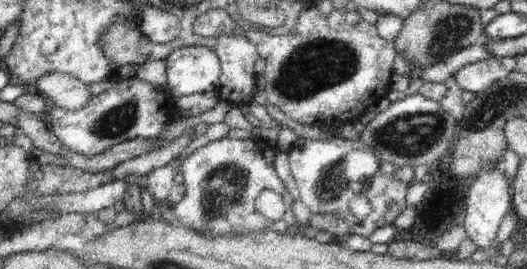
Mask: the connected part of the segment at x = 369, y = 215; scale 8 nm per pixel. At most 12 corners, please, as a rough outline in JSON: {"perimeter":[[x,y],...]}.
{"perimeter":[[305,139],[289,151],[299,200],[366,238],[406,208],[384,202],[380,164],[360,176],[344,164],[360,140]]}

